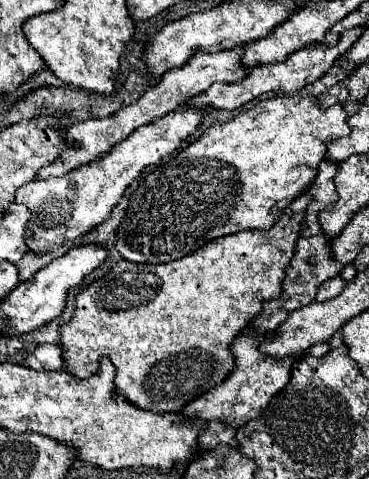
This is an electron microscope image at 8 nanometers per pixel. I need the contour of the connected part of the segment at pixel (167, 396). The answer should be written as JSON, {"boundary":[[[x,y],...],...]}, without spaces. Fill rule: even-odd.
{"boundary":[[[309,195],[297,197],[289,209],[293,215],[283,215],[267,231],[241,231],[209,241],[199,251],[163,265],[135,265],[119,261],[113,265],[105,279],[93,281],[75,297],[75,311],[69,323],[61,331],[63,369],[75,377],[93,375],[99,367],[99,359],[107,355],[117,367],[115,389],[131,405],[153,411],[157,415],[179,413],[189,401],[197,399],[205,391],[219,385],[227,373],[235,367],[231,355],[231,343],[253,317],[261,313],[265,299],[279,295],[281,277],[295,253],[295,241],[305,227],[303,215],[309,203]]]}

